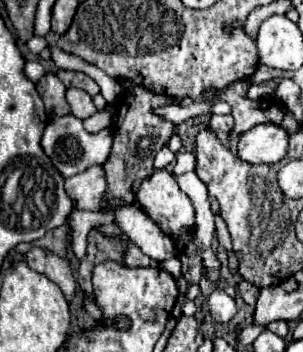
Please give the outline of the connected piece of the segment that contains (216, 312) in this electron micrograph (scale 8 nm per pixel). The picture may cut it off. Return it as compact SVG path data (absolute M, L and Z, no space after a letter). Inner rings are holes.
M216 288L208 298L210 314L216 322L230 322L236 316L236 302L222 288Z

